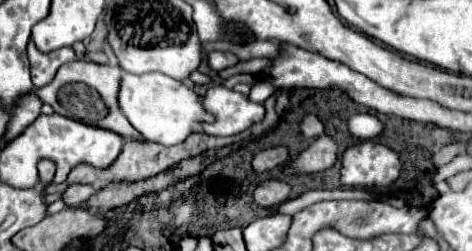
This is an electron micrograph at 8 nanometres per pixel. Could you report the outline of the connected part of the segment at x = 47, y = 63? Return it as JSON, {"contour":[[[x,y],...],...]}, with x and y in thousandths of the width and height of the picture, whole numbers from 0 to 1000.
{"contour":[[[68,159],[59,167],[59,231],[64,231],[64,263],[72,271],[72,343],[76,351],[89,351],[102,327],[110,327],[114,295],[123,287],[123,271],[131,255],[144,255],[144,247],[165,239],[161,215],[157,215],[157,199],[148,183],[136,183],[127,199],[114,199],[106,215],[93,215],[93,207],[85,207],[72,183]]]}

